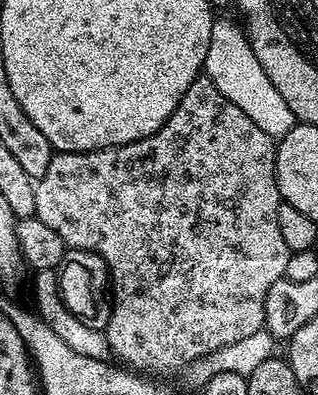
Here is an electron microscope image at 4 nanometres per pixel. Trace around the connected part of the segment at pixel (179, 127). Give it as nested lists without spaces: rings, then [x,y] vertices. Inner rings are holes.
[[[199,75],[184,91],[184,99],[168,115],[168,119],[152,135],[139,141],[113,145],[110,149],[97,149],[83,153],[55,152],[52,163],[48,163],[48,171],[37,178],[34,190],[36,191],[36,211],[34,216],[52,227],[60,239],[70,249],[92,251],[104,259],[110,272],[110,287],[112,290],[112,304],[110,318],[105,327],[106,342],[110,344],[111,354],[119,362],[125,363],[131,370],[141,371],[146,375],[160,375],[156,373],[178,373],[189,370],[195,361],[212,355],[212,351],[220,351],[220,347],[228,347],[228,343],[237,343],[240,339],[248,339],[248,335],[263,332],[266,316],[264,305],[266,296],[272,283],[283,280],[286,276],[290,248],[284,243],[280,235],[280,223],[276,223],[276,211],[280,204],[278,196],[278,181],[274,177],[275,138],[269,137],[232,99],[224,99],[216,83],[205,75]]]

